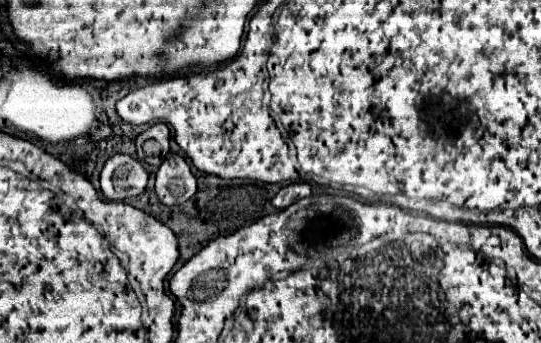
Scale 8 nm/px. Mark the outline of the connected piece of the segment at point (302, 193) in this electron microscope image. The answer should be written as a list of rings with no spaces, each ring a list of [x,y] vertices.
[[[291,182],[291,184],[283,186],[283,188],[277,192],[277,196],[273,198],[273,206],[275,206],[277,210],[285,210],[285,208],[291,206],[293,202],[297,202],[297,200],[309,196],[309,194],[311,194],[311,186],[309,186],[307,182]]]

